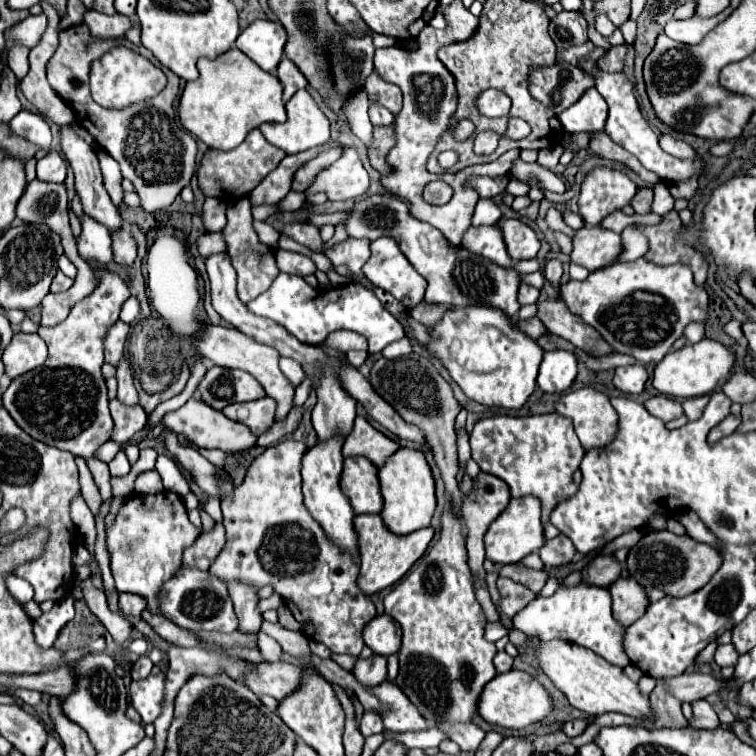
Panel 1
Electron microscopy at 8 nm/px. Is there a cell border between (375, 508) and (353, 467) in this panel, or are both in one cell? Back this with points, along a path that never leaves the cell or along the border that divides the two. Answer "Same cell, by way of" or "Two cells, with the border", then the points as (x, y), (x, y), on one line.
Same cell, by way of (362, 489)

